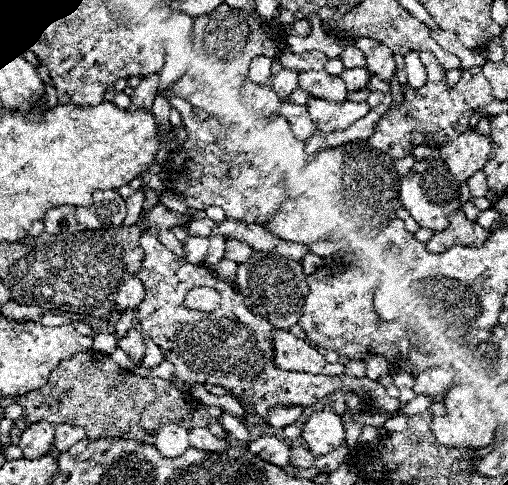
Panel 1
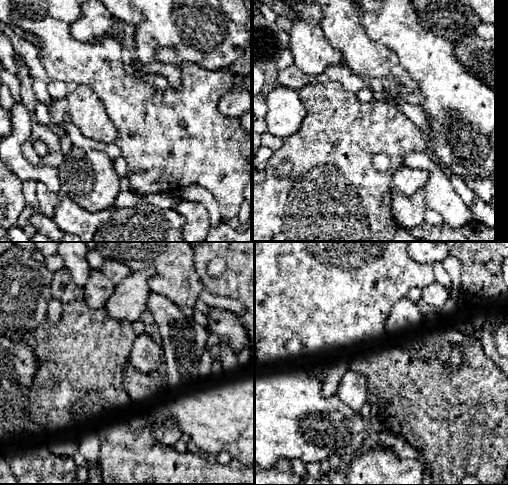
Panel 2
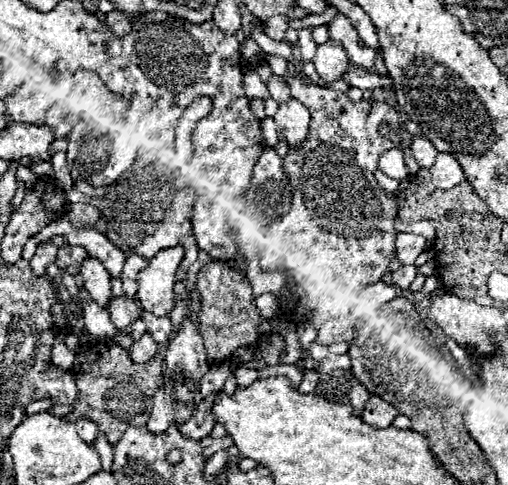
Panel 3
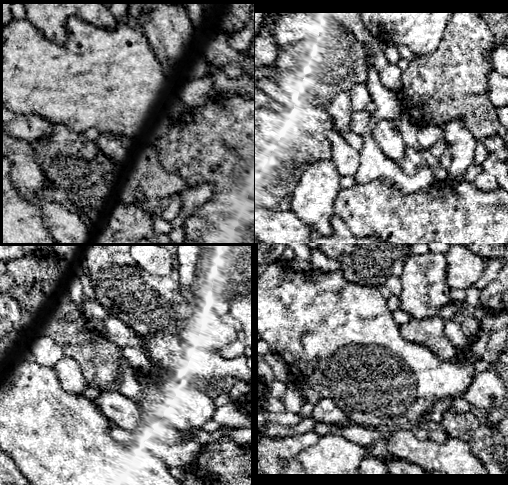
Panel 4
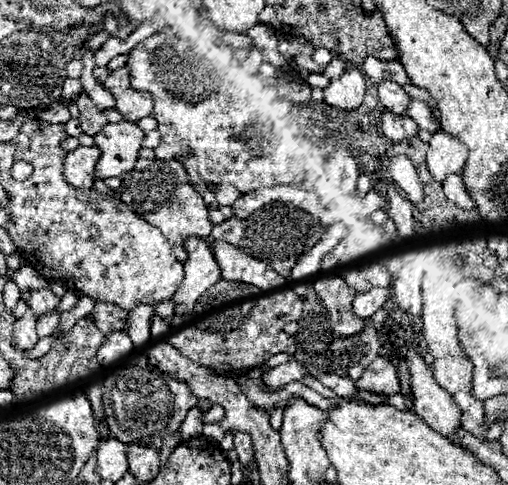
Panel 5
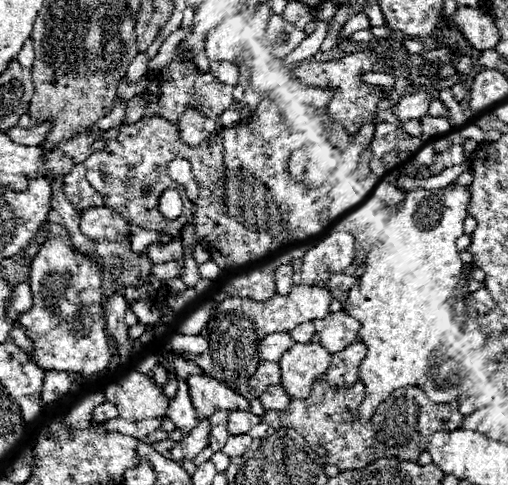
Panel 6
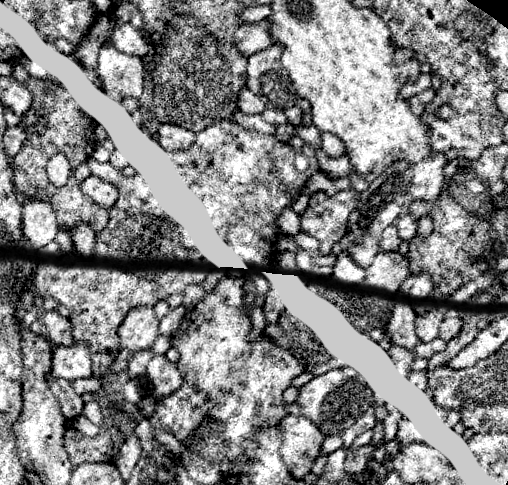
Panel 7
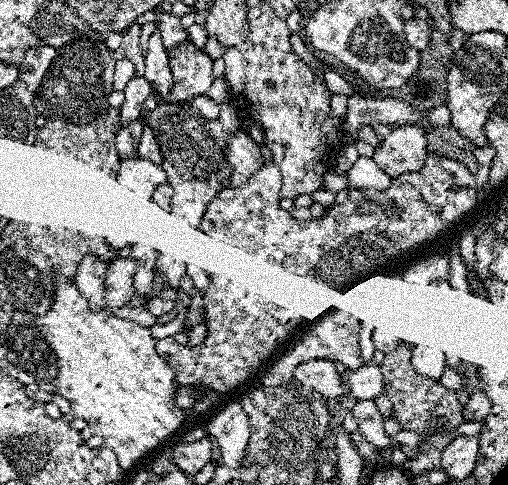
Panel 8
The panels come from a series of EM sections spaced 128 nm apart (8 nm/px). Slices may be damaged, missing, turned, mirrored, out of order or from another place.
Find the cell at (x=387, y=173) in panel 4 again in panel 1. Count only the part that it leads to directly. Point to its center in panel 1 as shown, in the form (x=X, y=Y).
(x=328, y=116)

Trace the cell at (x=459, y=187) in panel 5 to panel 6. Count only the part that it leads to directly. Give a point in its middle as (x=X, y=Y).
(x=223, y=43)

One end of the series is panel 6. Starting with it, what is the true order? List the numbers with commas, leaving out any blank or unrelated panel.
6, 8, 2, 7, 3, 1, 4, 5

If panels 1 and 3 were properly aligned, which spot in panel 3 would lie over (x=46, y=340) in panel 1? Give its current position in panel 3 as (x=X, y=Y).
(x=461, y=329)

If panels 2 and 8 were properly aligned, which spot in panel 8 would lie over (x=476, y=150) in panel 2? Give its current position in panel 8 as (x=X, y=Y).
(x=491, y=264)

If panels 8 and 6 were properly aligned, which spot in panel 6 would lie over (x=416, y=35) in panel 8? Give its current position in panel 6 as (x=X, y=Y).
(x=26, y=298)

